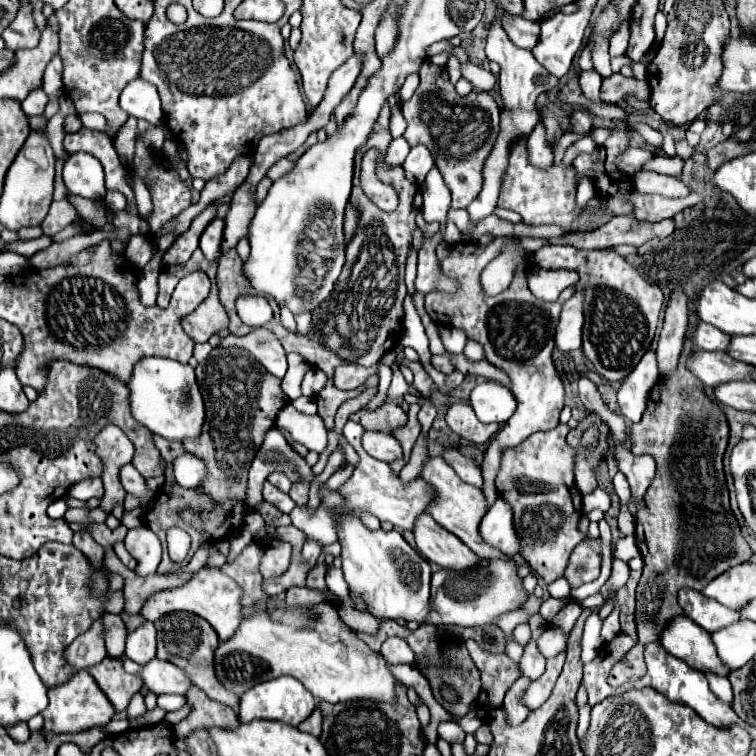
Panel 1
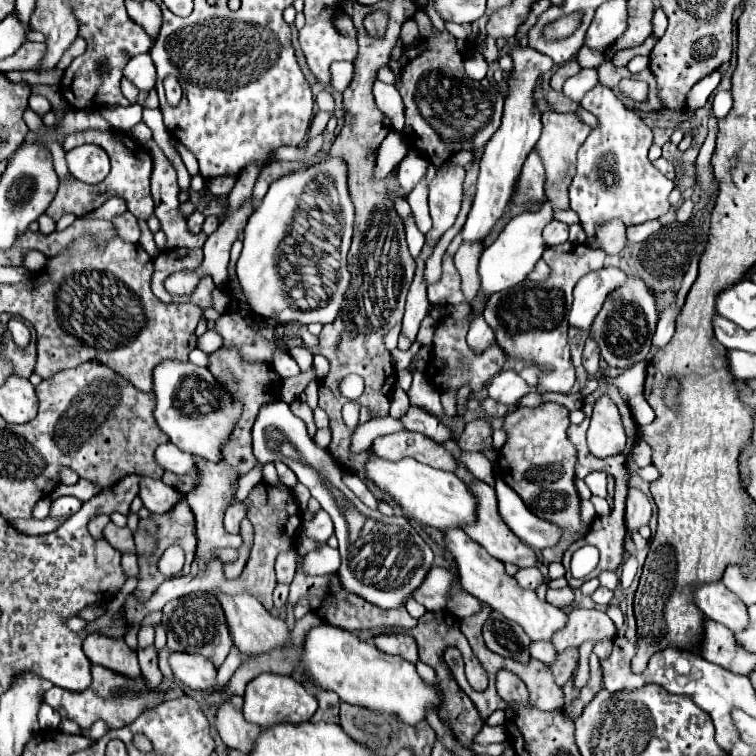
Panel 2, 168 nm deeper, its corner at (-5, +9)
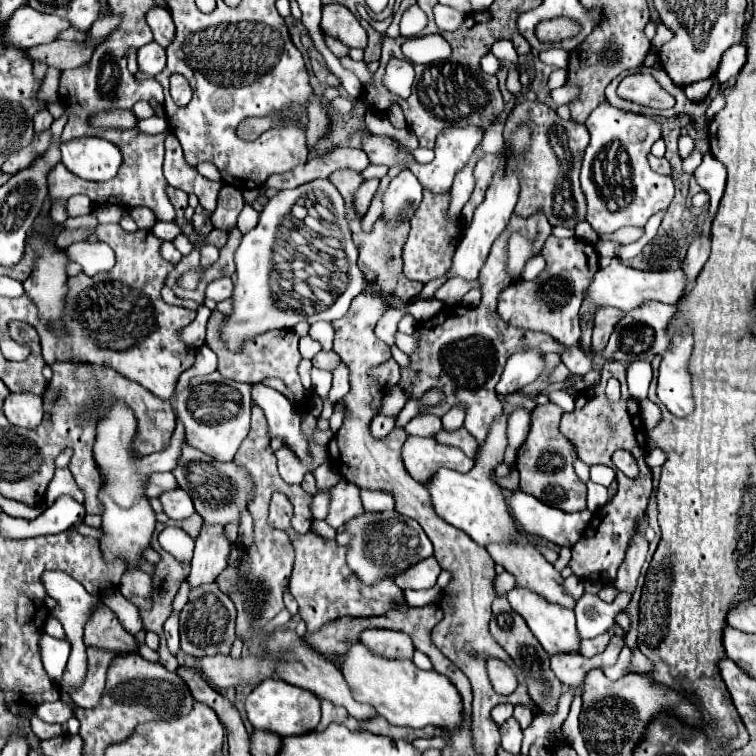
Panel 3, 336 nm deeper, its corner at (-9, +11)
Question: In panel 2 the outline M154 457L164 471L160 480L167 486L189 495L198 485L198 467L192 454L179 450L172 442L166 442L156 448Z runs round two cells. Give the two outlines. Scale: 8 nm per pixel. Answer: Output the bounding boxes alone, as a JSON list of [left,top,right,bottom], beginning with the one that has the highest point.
[[154,442,196,474],[160,467,198,495]]

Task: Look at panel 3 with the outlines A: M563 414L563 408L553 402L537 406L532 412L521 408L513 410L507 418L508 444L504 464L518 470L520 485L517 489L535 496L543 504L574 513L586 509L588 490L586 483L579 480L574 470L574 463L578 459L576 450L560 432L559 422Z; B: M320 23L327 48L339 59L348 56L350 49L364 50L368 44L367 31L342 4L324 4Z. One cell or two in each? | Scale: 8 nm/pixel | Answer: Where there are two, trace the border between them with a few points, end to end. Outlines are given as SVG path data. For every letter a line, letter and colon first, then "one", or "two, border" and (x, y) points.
A: two, border (530, 412), (529, 429), (515, 454), (513, 462), (515, 466)
B: two, border (324, 34), (332, 35), (342, 41), (349, 49)

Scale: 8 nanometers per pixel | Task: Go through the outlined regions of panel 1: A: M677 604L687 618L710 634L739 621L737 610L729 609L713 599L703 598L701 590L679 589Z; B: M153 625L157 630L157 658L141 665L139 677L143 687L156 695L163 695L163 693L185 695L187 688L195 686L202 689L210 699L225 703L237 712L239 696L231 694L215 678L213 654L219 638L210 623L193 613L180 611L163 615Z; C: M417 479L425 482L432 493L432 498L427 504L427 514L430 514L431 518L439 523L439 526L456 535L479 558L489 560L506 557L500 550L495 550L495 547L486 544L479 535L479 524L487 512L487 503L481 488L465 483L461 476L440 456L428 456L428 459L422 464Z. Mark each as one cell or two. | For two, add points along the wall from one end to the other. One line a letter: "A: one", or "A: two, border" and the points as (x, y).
A: one
B: two, border (156, 658), (172, 662), (193, 685)
C: one

